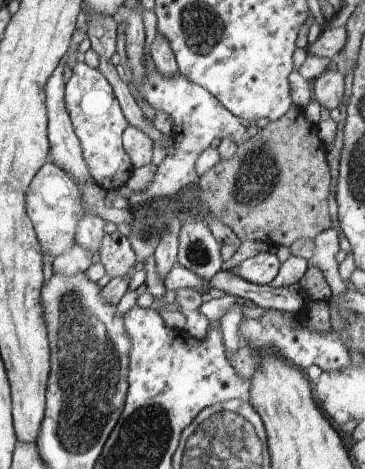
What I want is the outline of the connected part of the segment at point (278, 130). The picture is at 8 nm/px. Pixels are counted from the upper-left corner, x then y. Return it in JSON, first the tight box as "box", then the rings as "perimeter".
{"box":[200,103,332,247],"perimeter":[[[292,103],[284,116],[270,121],[254,136],[239,143],[232,158],[222,158],[210,169],[210,174],[206,174],[210,178],[209,190],[201,192],[200,206],[206,208],[210,216],[224,222],[242,242],[256,240],[266,242],[270,247],[290,247],[300,238],[313,239],[319,232],[330,229],[332,224],[328,212],[332,172],[326,159],[326,147],[318,137],[318,124],[307,120],[304,110]]]}

